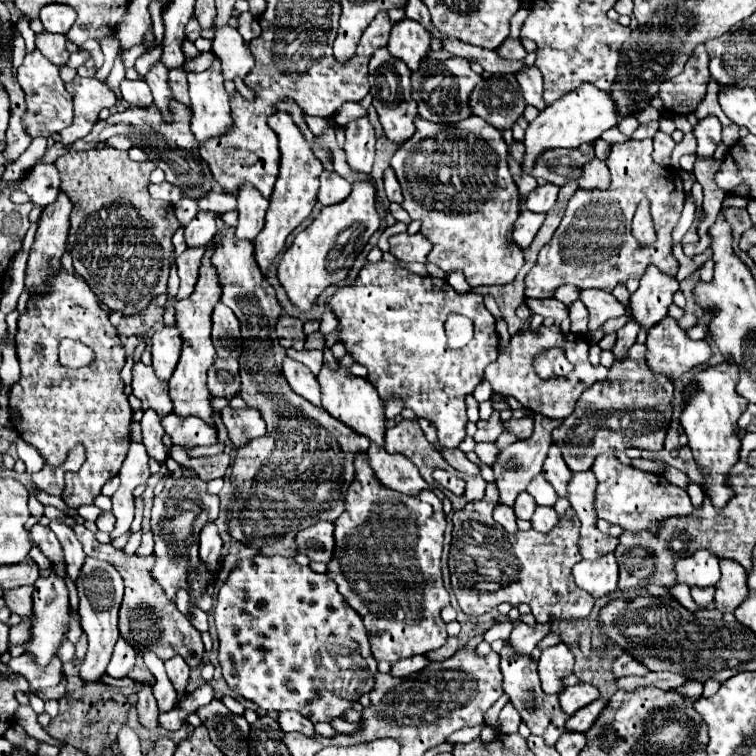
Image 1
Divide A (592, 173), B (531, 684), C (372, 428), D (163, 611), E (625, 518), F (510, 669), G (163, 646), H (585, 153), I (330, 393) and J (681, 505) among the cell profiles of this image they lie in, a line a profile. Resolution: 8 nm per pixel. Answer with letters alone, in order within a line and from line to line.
A
B F
C I
D G
E J
H

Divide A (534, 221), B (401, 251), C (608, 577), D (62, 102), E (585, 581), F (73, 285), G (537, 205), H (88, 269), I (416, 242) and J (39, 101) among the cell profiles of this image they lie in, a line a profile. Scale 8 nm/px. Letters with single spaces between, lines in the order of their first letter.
A
B I
C E
D J
F
G
H

